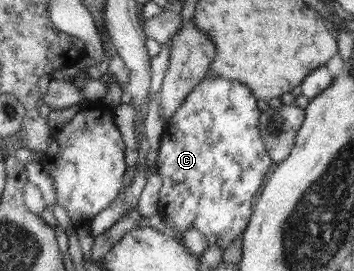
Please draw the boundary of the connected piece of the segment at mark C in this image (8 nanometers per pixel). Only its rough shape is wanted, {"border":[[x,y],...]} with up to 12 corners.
{"border":[[240,82],[164,126],[158,214],[226,248],[273,163]]}

